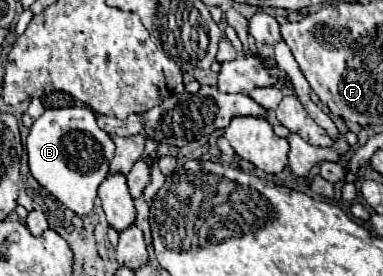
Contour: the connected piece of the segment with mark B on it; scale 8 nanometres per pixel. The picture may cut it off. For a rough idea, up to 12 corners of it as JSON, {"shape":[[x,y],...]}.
{"shape":[[90,107],[46,109],[26,137],[36,181],[94,209],[114,141]]}

